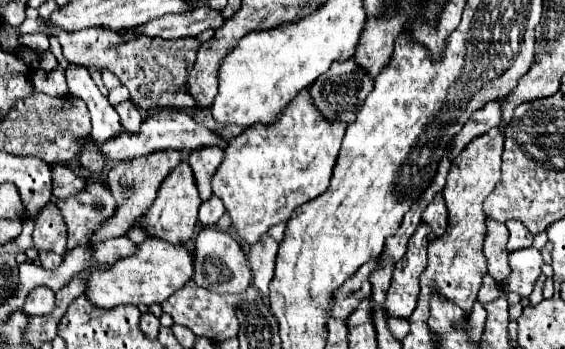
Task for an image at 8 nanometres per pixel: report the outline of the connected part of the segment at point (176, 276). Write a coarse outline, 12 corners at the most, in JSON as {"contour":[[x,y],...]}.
{"contour":[[145,239],[93,271],[101,309],[163,303],[193,275],[193,251]]}

